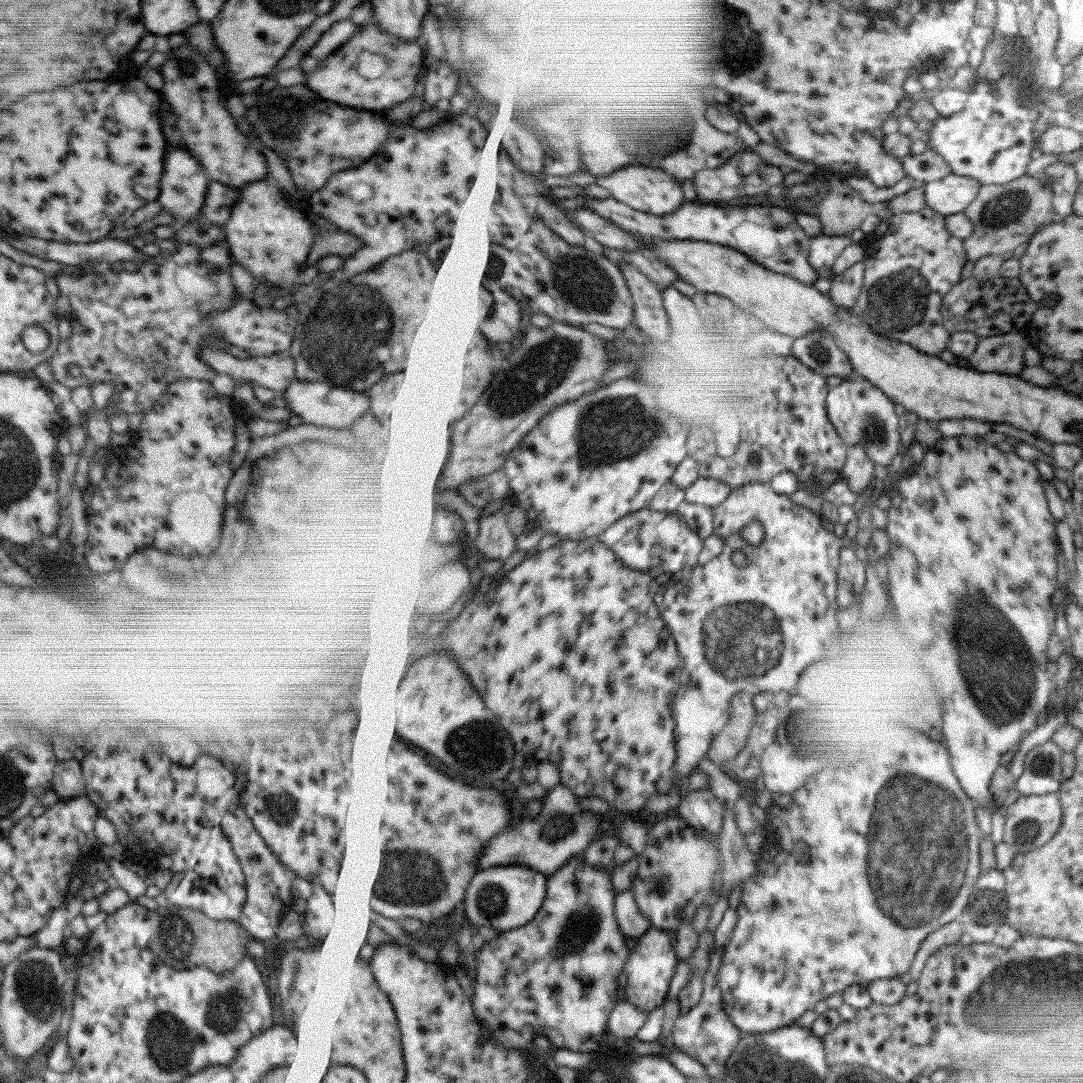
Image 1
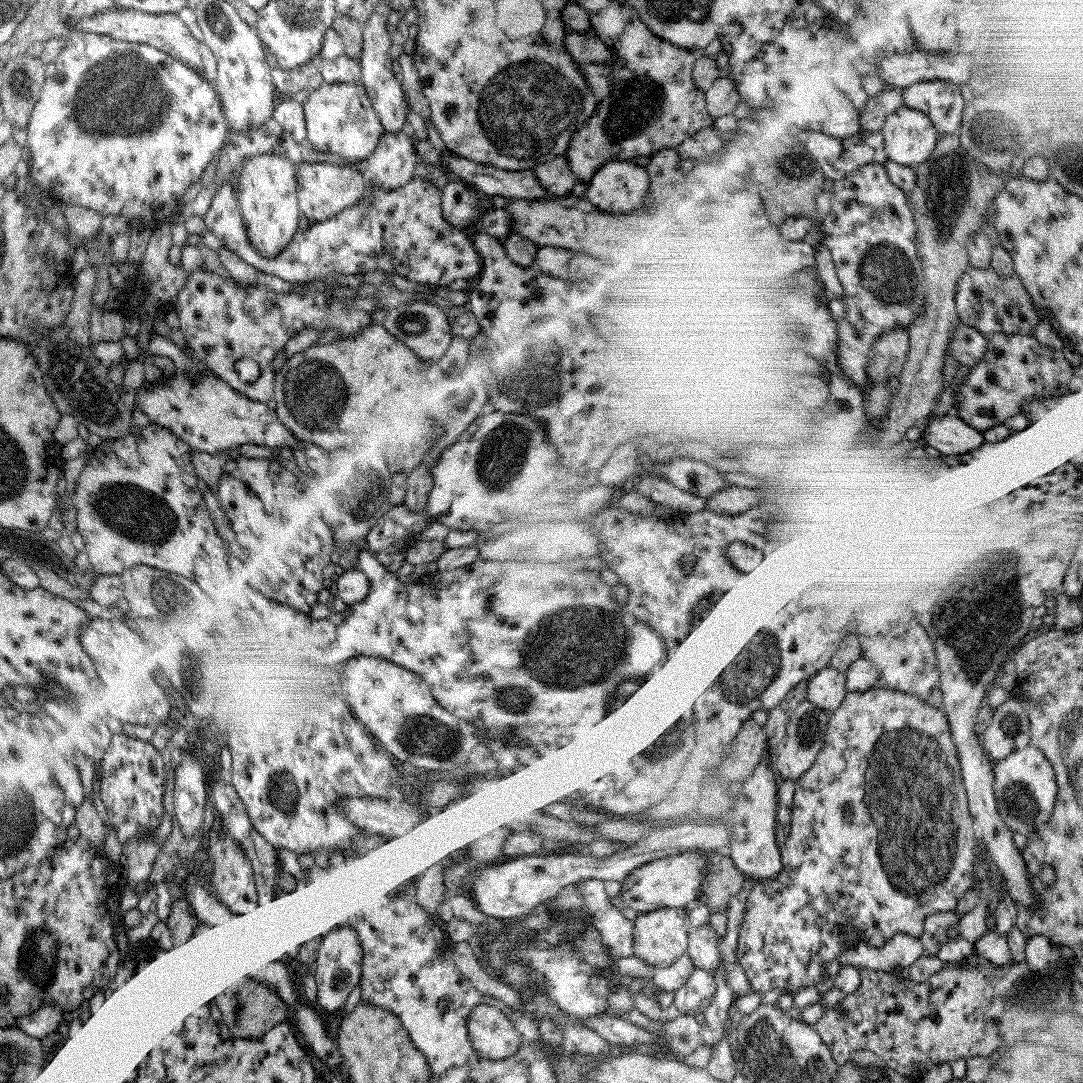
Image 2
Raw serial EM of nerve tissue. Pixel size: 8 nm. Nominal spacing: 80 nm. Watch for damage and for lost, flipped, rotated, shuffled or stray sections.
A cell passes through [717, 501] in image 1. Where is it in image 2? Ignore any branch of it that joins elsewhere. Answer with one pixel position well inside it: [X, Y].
[691, 476]

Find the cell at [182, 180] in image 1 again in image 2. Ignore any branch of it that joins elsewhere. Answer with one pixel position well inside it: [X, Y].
[406, 233]

